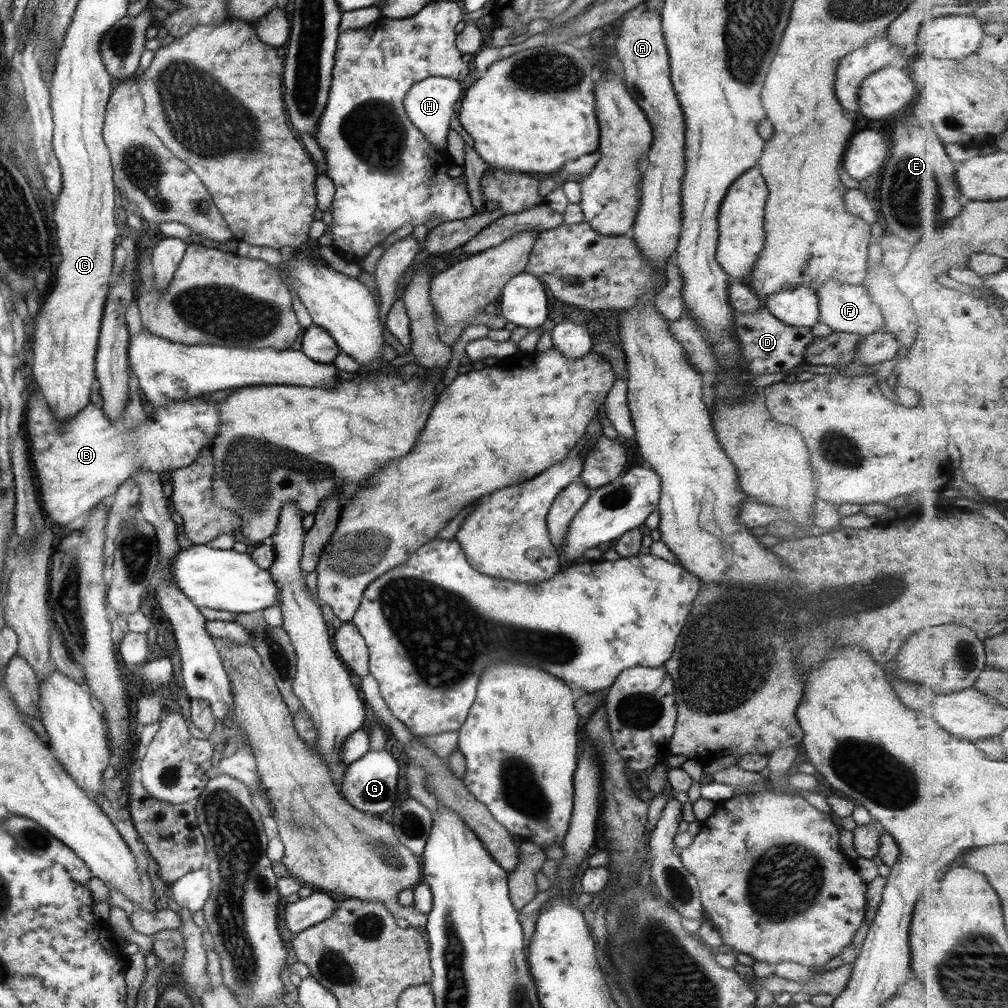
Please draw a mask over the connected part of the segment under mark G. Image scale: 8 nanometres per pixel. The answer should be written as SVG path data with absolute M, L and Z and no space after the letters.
M390 750L368 751L356 762L351 762L345 770L341 780L341 794L352 805L363 813L381 814L386 812L397 800L398 772L400 766L392 757Z

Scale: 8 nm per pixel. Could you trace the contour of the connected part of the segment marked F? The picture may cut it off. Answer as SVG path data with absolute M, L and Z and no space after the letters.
M826 279L816 293L819 298L819 322L829 326L833 332L856 333L865 337L884 330L884 317L880 307L872 302L864 284L844 284L834 279Z

